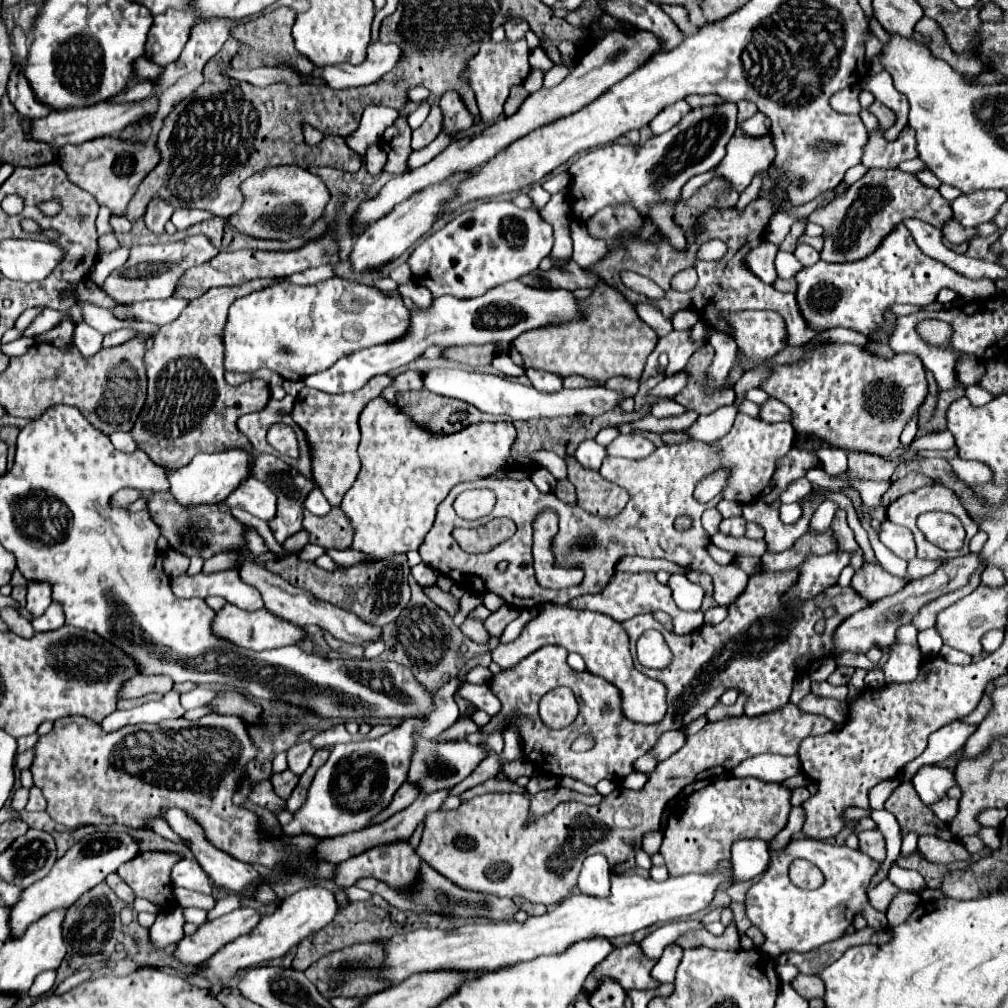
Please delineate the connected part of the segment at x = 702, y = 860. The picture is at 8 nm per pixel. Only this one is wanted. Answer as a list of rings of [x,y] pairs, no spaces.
[[[723,777],[707,787],[683,797],[669,813],[669,821],[663,833],[659,853],[665,857],[665,865],[673,877],[685,873],[713,873],[721,861],[731,859],[731,845],[739,839],[763,839],[769,843],[785,825],[791,813],[791,789],[781,783],[770,783],[755,777]]]

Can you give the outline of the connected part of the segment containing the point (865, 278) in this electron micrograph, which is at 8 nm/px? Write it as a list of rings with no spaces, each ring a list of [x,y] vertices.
[[[899,227],[897,231],[891,233],[891,237],[885,237],[885,241],[879,245],[877,251],[873,251],[869,257],[861,259],[861,261],[853,261],[853,263],[823,263],[817,261],[811,267],[803,267],[797,275],[797,305],[799,311],[805,319],[805,323],[813,329],[813,331],[825,331],[825,329],[833,329],[833,327],[847,327],[853,329],[857,333],[863,333],[865,337],[871,337],[873,333],[877,333],[879,329],[883,329],[885,323],[885,313],[889,313],[889,307],[895,303],[913,303],[913,305],[929,305],[937,299],[937,293],[941,289],[951,289],[955,291],[959,297],[965,297],[969,301],[981,301],[981,299],[989,299],[997,293],[997,287],[993,281],[973,281],[973,279],[965,279],[961,275],[955,275],[947,265],[941,265],[939,261],[927,257],[913,241],[911,233],[907,227]]]

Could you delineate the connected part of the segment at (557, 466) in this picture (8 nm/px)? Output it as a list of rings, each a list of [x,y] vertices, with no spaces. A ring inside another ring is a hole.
[[[533,451],[529,453],[529,461],[533,461],[539,467],[545,467],[553,473],[555,479],[563,479],[567,477],[567,463],[563,457],[559,457],[553,451]]]

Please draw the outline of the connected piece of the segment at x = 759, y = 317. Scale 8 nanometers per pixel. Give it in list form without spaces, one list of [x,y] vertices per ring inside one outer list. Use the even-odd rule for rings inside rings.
[[[741,311],[729,315],[727,323],[735,329],[733,339],[743,353],[745,369],[771,359],[785,347],[785,323],[775,311]]]

